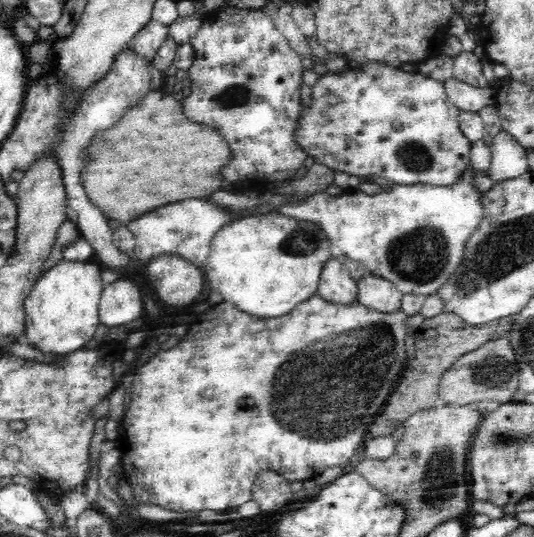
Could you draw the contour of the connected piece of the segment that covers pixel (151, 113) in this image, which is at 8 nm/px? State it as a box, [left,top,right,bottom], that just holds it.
[81,90,233,224]

